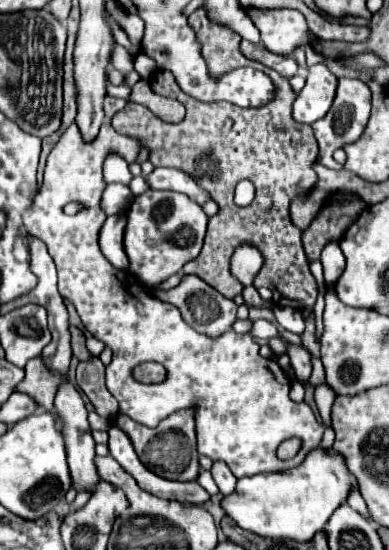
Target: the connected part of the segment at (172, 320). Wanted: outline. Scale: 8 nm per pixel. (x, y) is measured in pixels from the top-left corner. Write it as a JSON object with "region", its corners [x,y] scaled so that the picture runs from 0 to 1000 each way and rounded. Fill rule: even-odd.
{"region":[[[270,222],[260,229],[254,251],[244,258],[219,262],[198,229],[183,225],[167,236],[167,244],[152,251],[141,269],[131,273],[131,280],[121,287],[121,302],[116,302],[116,327],[111,327],[100,349],[90,353],[85,371],[69,378],[59,400],[64,400],[64,415],[69,415],[75,429],[95,429],[100,436],[111,436],[121,444],[121,455],[147,484],[157,538],[172,542],[193,556],[213,593],[249,618],[260,618],[270,629],[280,629],[290,636],[290,655],[275,665],[275,709],[301,724],[306,749],[326,753],[337,764],[347,764],[368,775],[393,778],[393,775],[409,775],[409,767],[419,760],[429,760],[460,745],[496,742],[512,825],[522,825],[532,833],[548,829],[542,833],[548,840],[573,836],[594,851],[604,869],[656,865],[671,858],[733,858],[733,855],[769,847],[799,818],[820,815],[835,778],[815,767],[805,745],[784,731],[763,735],[743,724],[748,691],[738,687],[728,669],[702,651],[676,651],[666,644],[666,625],[640,607],[609,607],[599,600],[584,600],[578,607],[542,615],[542,611],[501,604],[465,578],[465,571],[460,571],[460,564],[450,564],[450,556],[440,556],[429,549],[409,549],[404,542],[388,542],[388,535],[378,535],[373,524],[362,516],[352,516],[352,509],[332,495],[296,491],[265,469],[254,444],[249,444],[254,411],[265,411],[265,404],[275,396],[265,389],[265,382],[254,378],[254,364],[260,364],[260,353],[270,342],[260,298],[285,273],[306,276],[326,295],[342,295],[352,276],[362,273],[362,265],[357,265],[357,258],[347,258],[326,247],[296,244],[296,236],[285,233],[280,222]],[[188,364],[203,364],[219,375],[219,382],[203,385],[198,393],[172,393],[162,385],[162,375]],[[378,655],[409,658],[424,665],[429,687],[419,695],[362,698],[337,687],[337,669],[362,658],[378,658]],[[748,793],[774,796],[779,811],[758,833],[722,840],[707,829],[712,811],[733,796],[748,796]]]}

